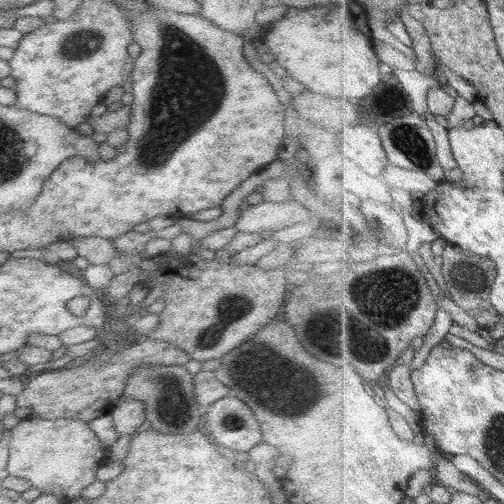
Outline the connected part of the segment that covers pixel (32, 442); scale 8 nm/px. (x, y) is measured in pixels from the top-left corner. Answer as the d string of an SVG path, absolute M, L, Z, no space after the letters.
M30 416L11 428L8 436L7 473L27 479L41 493L59 497L64 502L77 499L85 486L97 480L95 473L105 464L108 455L87 424L73 418L48 420Z

